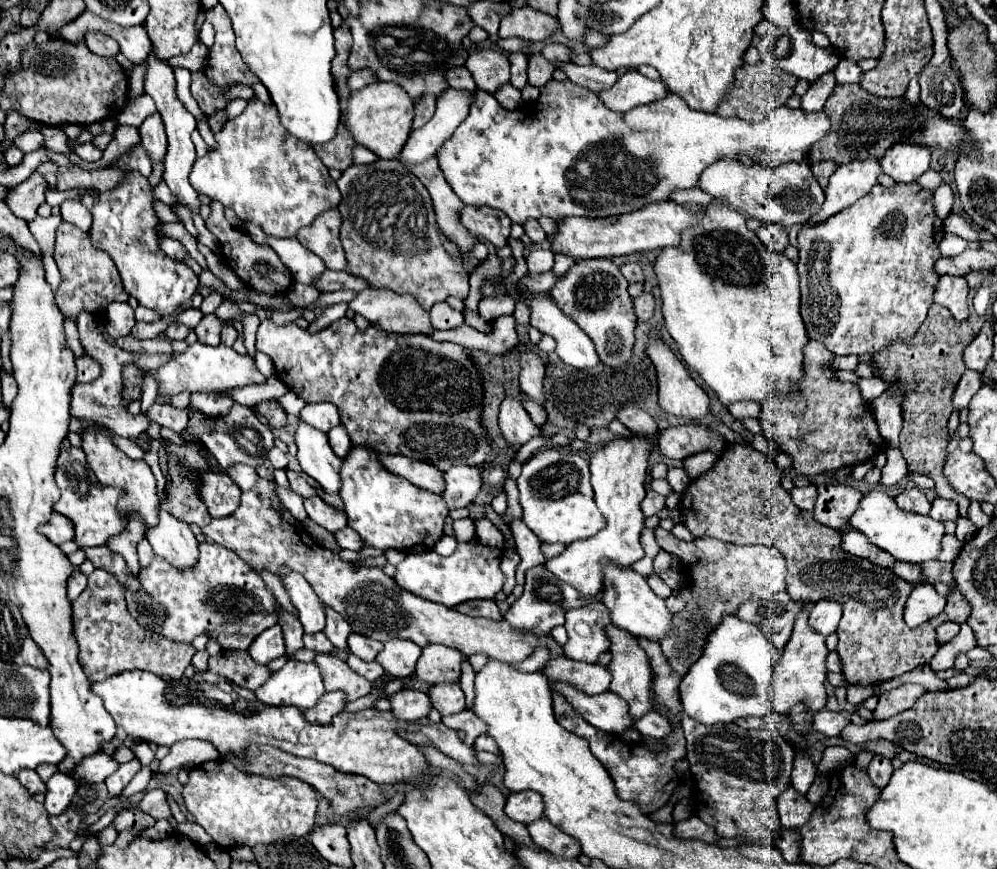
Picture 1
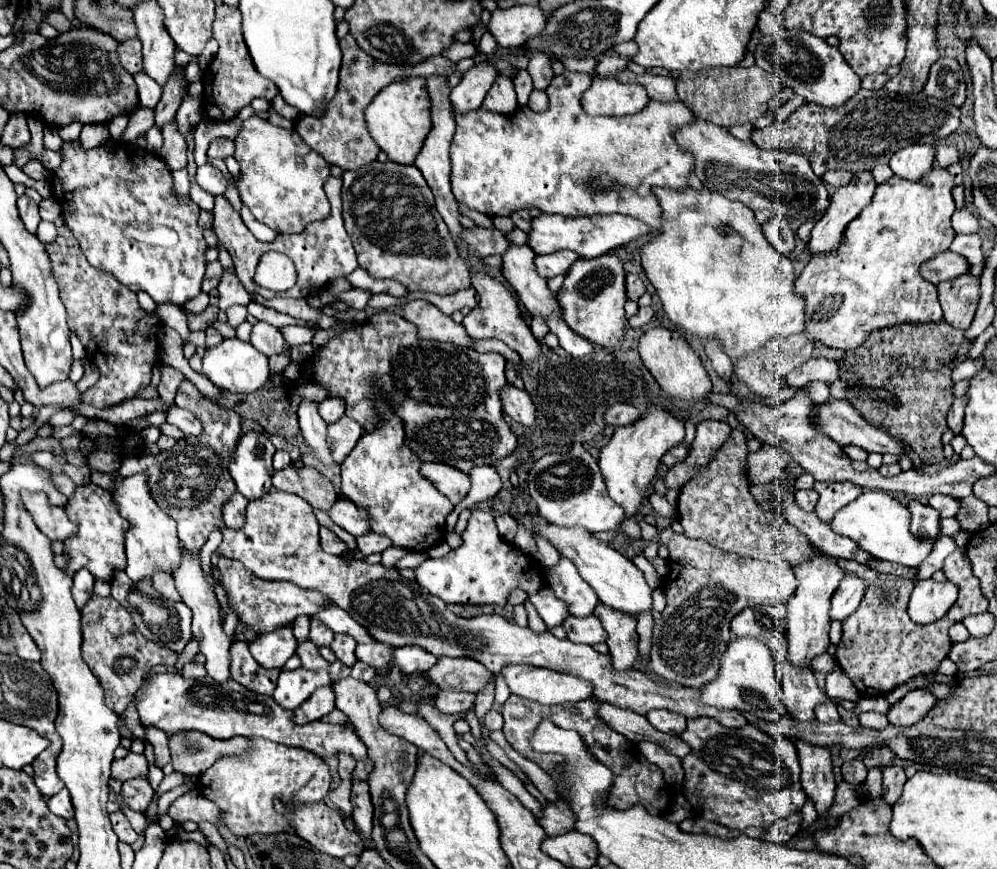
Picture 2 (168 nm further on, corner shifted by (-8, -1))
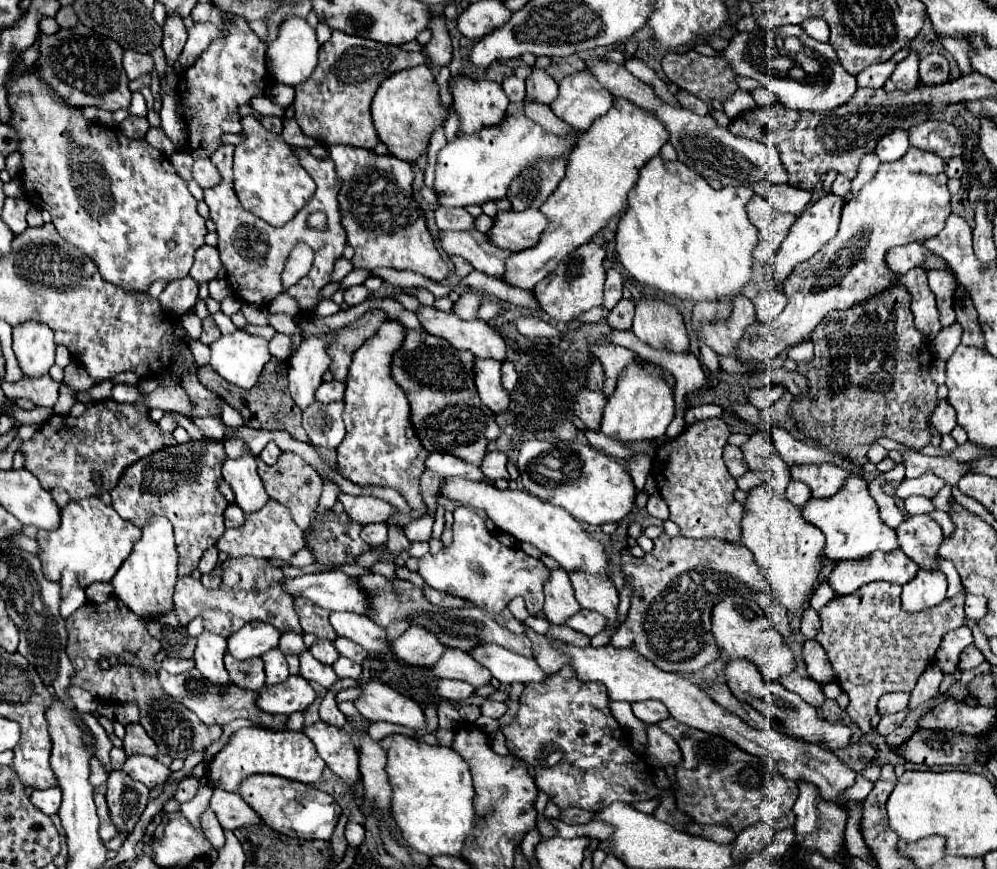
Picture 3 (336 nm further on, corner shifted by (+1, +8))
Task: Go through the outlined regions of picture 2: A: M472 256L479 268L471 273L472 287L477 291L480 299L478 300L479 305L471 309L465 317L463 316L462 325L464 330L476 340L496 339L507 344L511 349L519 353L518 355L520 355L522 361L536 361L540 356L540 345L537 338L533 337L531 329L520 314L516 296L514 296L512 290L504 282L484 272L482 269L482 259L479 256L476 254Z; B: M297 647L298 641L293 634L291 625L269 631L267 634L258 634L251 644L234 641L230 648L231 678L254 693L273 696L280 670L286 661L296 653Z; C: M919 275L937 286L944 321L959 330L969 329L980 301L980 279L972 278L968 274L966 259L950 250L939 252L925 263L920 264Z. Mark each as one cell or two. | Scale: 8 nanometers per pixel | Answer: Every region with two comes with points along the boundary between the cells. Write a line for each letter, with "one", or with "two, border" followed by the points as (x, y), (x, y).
A: one
B: two, border (249, 644), (248, 651), (261, 666), (266, 668), (276, 667), (279, 670)
C: two, border (967, 274), (963, 273), (954, 278), (942, 280), (936, 285)

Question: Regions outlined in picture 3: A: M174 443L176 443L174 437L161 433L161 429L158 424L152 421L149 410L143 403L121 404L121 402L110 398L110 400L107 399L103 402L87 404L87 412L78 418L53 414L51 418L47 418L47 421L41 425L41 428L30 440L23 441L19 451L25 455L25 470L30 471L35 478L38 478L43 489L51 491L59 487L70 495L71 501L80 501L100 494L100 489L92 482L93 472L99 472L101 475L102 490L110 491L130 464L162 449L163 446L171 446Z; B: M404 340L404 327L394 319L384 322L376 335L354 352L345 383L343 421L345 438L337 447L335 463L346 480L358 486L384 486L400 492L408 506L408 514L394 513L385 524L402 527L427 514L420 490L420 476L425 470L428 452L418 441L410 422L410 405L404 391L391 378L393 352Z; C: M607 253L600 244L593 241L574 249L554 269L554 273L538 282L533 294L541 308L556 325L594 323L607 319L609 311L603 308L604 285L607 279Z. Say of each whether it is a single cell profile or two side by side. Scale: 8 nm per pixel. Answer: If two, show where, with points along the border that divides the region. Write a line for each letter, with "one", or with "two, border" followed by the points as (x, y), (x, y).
A: one
B: one
C: two, border (600, 306), (596, 305), (584, 311), (575, 320), (576, 322)

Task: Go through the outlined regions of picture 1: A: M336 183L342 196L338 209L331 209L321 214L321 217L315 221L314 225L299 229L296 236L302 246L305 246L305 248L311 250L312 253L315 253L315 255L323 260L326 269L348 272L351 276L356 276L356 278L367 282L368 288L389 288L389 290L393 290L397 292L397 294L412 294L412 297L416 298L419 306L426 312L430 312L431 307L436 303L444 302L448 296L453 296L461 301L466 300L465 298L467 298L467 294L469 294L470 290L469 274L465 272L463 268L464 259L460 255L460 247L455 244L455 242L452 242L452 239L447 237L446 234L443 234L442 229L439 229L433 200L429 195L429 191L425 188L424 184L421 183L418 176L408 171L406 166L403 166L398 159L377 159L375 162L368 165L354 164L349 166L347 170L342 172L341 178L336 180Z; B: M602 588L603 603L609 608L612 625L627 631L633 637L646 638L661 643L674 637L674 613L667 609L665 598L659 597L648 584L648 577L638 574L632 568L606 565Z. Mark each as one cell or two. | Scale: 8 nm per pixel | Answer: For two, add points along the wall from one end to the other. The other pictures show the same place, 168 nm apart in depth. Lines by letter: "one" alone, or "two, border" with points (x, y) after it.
A: two, border (338, 209), (341, 218), (339, 241), (344, 253), (344, 270)
B: one

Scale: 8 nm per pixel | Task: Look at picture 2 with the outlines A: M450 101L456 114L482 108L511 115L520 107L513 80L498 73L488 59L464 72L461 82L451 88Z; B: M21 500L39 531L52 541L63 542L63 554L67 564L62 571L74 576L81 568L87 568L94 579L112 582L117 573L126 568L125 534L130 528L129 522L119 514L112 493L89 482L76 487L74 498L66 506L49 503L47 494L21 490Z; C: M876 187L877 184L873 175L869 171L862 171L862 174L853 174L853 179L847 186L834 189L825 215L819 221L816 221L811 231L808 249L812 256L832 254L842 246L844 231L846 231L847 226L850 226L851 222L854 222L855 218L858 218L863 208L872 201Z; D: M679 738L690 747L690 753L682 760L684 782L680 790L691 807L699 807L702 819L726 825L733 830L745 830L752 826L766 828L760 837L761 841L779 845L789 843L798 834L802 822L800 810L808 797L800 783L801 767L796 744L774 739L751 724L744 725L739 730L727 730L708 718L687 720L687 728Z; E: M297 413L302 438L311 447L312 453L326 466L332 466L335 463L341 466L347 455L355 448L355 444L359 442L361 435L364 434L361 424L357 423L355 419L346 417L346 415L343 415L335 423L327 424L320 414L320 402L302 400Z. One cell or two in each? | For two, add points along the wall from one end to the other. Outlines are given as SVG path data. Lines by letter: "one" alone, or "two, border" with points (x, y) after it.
A: two, border (499, 73), (484, 95), (480, 104), (481, 107)
B: two, border (66, 506), (65, 512), (73, 521), (77, 530), (63, 542)
C: one
D: two, border (799, 812), (792, 813), (788, 817), (778, 818), (766, 828)
E: two, border (327, 424), (325, 440), (330, 451), (330, 457), (334, 463)

